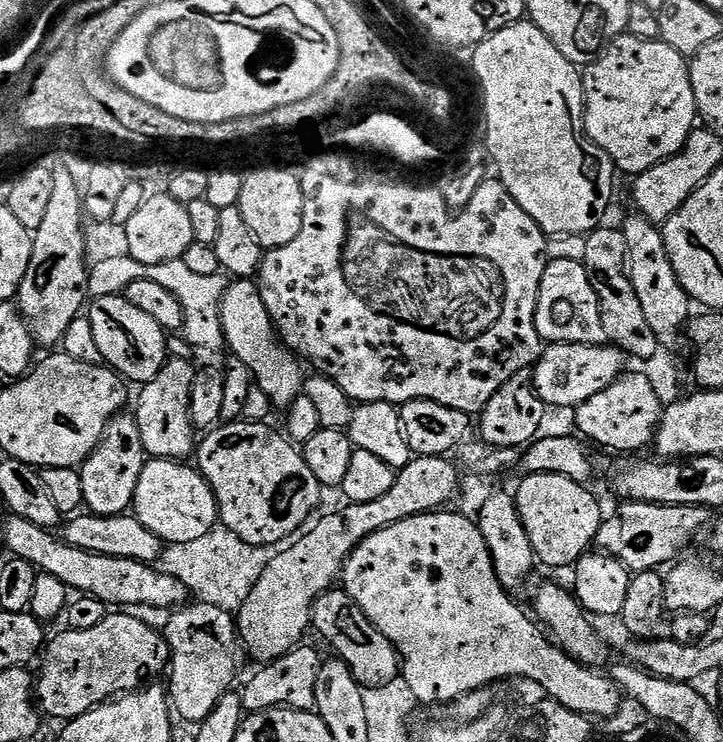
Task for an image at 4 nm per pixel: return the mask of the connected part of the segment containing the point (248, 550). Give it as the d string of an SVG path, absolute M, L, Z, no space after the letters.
M217 526L193 542L167 545L161 551L158 568L186 584L193 595L200 595L197 597L202 598L203 603L236 612L245 604L266 566L274 562L282 552L283 547L280 544L254 547L242 542L228 528Z

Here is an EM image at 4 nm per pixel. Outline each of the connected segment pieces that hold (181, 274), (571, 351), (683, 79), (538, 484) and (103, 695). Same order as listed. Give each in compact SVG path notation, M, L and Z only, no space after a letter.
M130 255L115 257L107 261L91 265L88 270L88 295L92 300L103 296L118 296L130 282L158 282L158 286L166 286L173 292L184 308L184 326L182 335L195 350L201 348L225 347L224 331L222 330L222 298L228 289L229 281L223 275L194 274L182 258L170 262L146 264L138 262Z
M611 343L548 344L534 365L536 392L544 399L545 405L572 410L594 398L594 394L602 394L606 386L625 375L624 363L624 352Z
M625 34L616 37L591 64L583 69L582 79L584 81L584 129L588 131L588 137L596 143L602 150L606 150L606 154L612 159L613 165L617 169L620 168L624 172L629 172L632 178L640 175L640 173L650 170L654 166L658 166L663 160L668 160L672 156L678 155L684 149L684 143L688 141L694 129L698 124L698 113L696 111L696 99L694 98L694 90L690 82L690 74L688 73L689 61L682 55L678 54L678 50L674 50L670 45L665 44L663 40L657 38L654 40L643 40L640 37Z
M528 474L523 478L525 480L514 488L514 495L522 526L526 526L537 561L552 568L575 565L593 547L602 523L600 504L591 487L562 474Z
M116 610L105 616L98 626L90 626L90 630L64 630L61 636L47 641L42 652L44 665L40 668L40 677L34 680L34 700L39 711L53 716L59 722L67 722L86 714L91 708L106 704L113 698L137 691L151 676L167 669L170 664L168 642L157 629L140 621L128 610Z

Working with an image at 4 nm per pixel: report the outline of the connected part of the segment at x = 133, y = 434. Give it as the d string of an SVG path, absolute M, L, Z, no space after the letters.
M121 414L108 423L108 429L100 439L100 444L91 452L88 459L80 465L78 471L82 478L82 494L84 508L94 516L122 516L132 508L132 500L136 496L138 478L146 463L146 453L142 446L142 430L138 430L135 415Z

